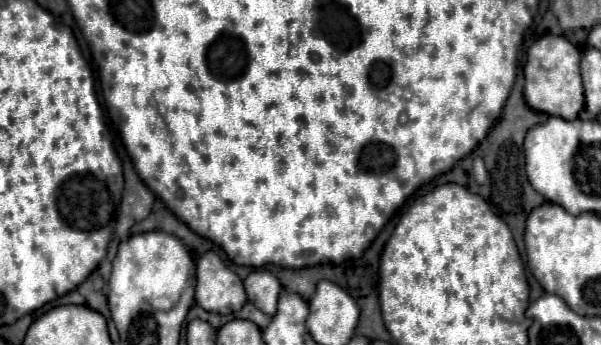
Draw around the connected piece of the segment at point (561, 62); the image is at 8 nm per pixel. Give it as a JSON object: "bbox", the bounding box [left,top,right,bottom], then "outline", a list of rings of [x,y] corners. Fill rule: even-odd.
{"bbox":[524,33,584,119],"outline":[[[546,33],[530,45],[524,77],[526,77],[524,97],[534,111],[558,115],[564,119],[578,117],[578,111],[584,107],[584,91],[582,91],[582,77],[580,77],[580,49],[572,45],[564,35]]]}

